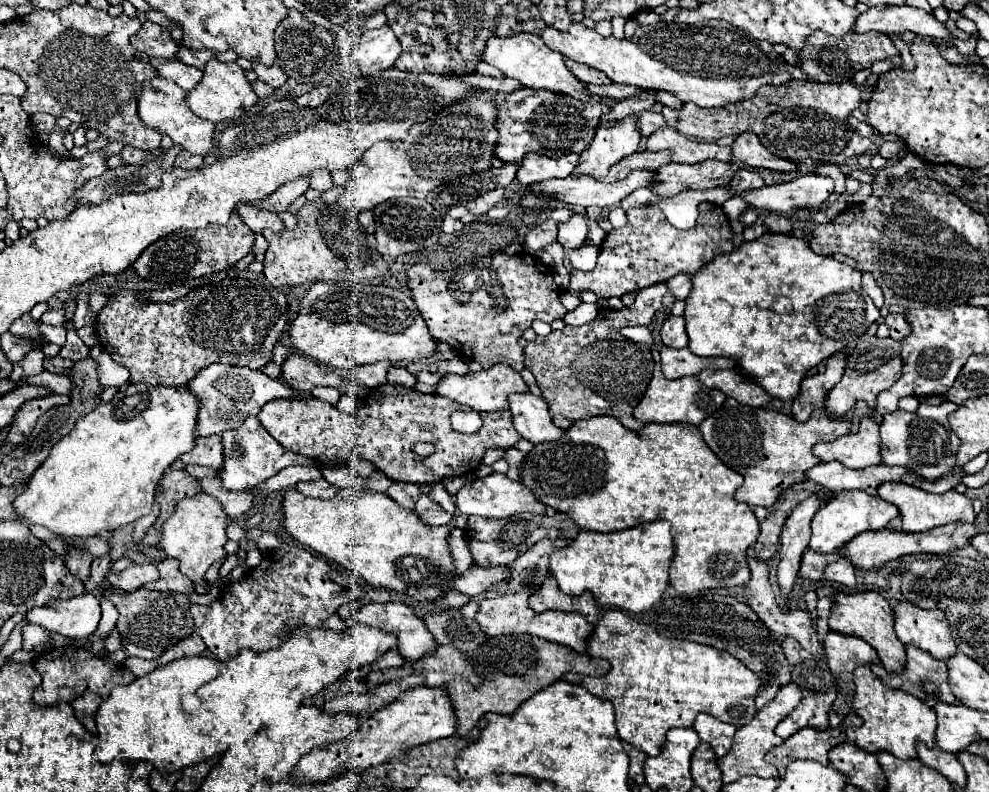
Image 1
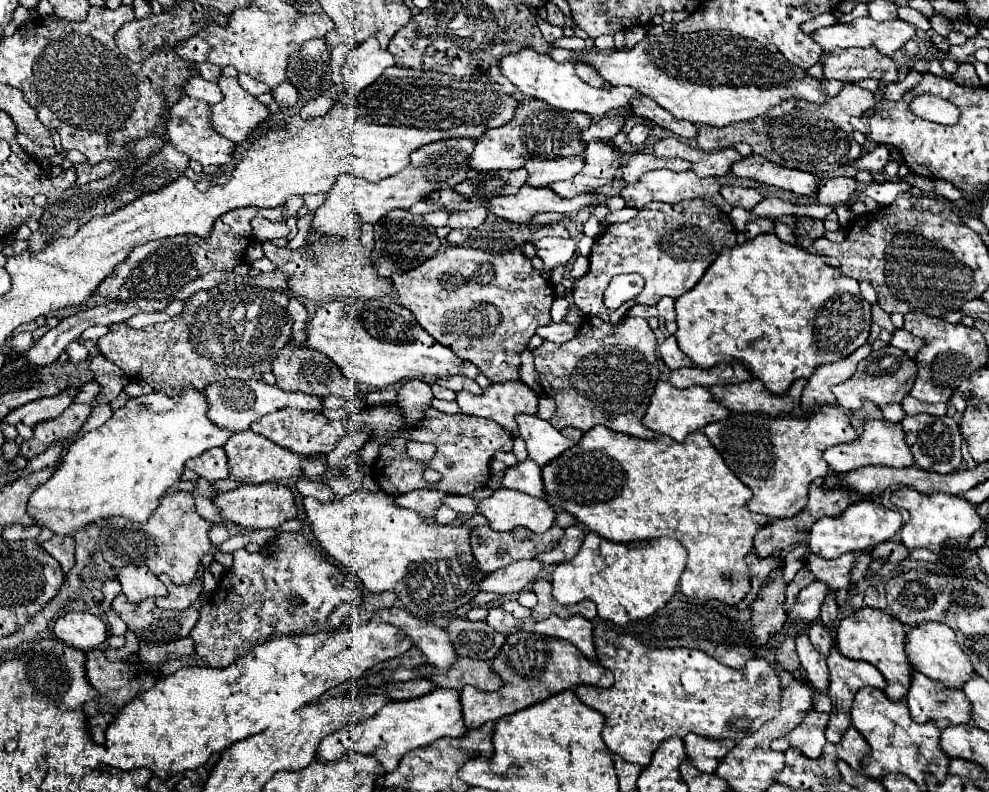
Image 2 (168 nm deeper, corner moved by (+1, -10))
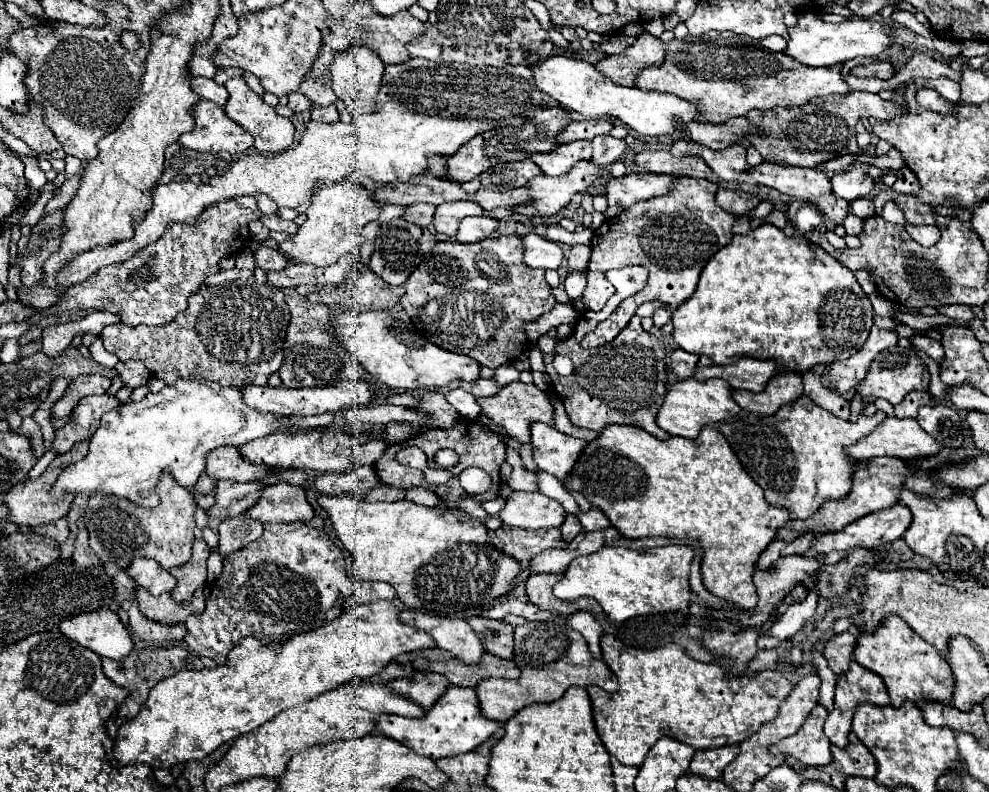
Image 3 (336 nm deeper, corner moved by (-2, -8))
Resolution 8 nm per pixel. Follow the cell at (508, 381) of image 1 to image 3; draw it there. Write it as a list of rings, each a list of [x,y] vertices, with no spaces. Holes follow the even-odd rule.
[[[515,381],[515,383],[509,383],[507,387],[503,387],[497,395],[493,397],[483,397],[479,399],[479,405],[481,405],[481,413],[487,415],[489,419],[493,419],[497,425],[501,425],[505,429],[505,433],[511,437],[511,439],[517,439],[519,443],[529,443],[531,441],[531,433],[529,433],[529,427],[531,423],[535,421],[541,421],[541,423],[547,423],[547,425],[553,425],[553,403],[551,399],[547,397],[547,393],[539,391],[535,385],[525,385],[521,381]]]

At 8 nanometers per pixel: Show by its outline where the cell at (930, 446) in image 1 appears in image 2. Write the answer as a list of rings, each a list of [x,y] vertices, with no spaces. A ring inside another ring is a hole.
[[[912,415],[902,419],[902,431],[906,435],[906,443],[912,451],[914,463],[924,469],[924,471],[934,471],[934,473],[954,473],[962,465],[962,455],[960,455],[960,445],[962,445],[962,435],[958,429],[956,419],[944,415],[944,417],[934,417],[934,415]]]

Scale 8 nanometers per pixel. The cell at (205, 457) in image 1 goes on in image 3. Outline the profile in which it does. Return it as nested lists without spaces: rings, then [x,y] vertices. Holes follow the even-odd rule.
[[[219,447],[207,455],[207,475],[215,479],[231,479],[231,481],[255,481],[261,477],[277,475],[285,469],[267,469],[265,465],[251,465],[239,457],[237,447]]]

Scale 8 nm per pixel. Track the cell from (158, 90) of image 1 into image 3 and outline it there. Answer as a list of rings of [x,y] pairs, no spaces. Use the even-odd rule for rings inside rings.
[[[203,99],[193,113],[195,129],[179,137],[181,145],[195,151],[229,151],[233,155],[243,153],[253,145],[253,137],[241,125],[231,121],[219,105]]]

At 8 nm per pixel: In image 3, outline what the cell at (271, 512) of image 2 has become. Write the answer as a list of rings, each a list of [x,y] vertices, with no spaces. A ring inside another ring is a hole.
[[[275,483],[265,487],[263,497],[247,513],[251,519],[261,523],[309,521],[315,517],[315,511],[307,501],[305,487],[295,487],[289,483]]]

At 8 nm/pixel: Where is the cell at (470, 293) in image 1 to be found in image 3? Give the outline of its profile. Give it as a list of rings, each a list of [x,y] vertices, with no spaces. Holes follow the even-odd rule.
[[[515,235],[483,239],[479,243],[441,241],[431,253],[427,253],[427,257],[423,257],[403,287],[405,295],[401,297],[401,307],[423,337],[447,351],[467,355],[491,369],[509,365],[525,353],[529,341],[523,325],[527,321],[535,321],[555,305],[551,287],[545,281],[545,271],[531,269],[523,263],[523,241]]]

